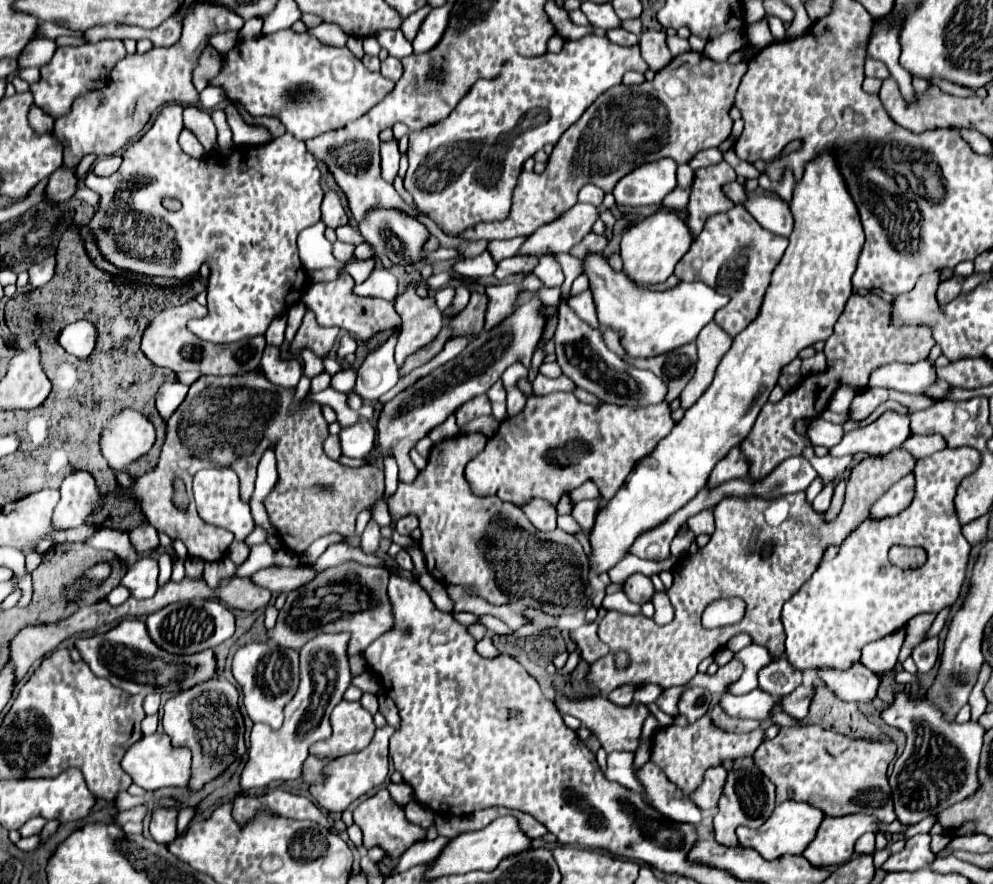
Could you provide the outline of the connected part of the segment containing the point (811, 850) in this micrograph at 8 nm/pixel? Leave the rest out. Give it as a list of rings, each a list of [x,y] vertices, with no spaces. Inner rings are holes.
[[[843,815],[843,817],[827,817],[813,843],[803,851],[803,857],[817,867],[843,865],[853,857],[855,841],[867,831],[891,831],[905,833],[909,827],[895,821],[893,825],[877,823],[877,819],[869,815]]]

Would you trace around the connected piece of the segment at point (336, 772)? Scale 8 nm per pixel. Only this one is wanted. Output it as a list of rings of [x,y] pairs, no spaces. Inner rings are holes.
[[[385,725],[383,729],[375,731],[373,741],[363,751],[343,755],[343,757],[337,757],[335,761],[331,761],[327,767],[325,783],[315,783],[309,789],[311,795],[317,799],[317,803],[331,813],[337,813],[337,811],[343,813],[355,799],[369,793],[373,787],[379,787],[389,773],[389,739],[393,733],[395,733],[395,729],[391,725]]]

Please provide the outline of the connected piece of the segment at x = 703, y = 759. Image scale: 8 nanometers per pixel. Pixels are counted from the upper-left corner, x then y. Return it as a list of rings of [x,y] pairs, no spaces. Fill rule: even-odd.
[[[709,715],[697,719],[695,723],[687,727],[669,725],[659,729],[653,735],[653,747],[651,747],[651,763],[655,763],[671,783],[675,783],[687,797],[697,791],[697,787],[703,783],[705,771],[709,767],[721,765],[725,759],[741,759],[747,755],[753,755],[753,751],[763,741],[763,729],[751,731],[751,733],[727,733],[719,727],[715,727],[709,719]]]

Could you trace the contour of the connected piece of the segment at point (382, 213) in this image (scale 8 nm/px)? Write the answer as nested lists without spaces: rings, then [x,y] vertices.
[[[373,207],[365,213],[363,221],[359,223],[359,231],[365,237],[365,241],[379,253],[387,255],[395,265],[409,265],[423,259],[423,243],[429,237],[429,231],[413,217],[401,213],[399,209],[385,209],[385,207]]]

